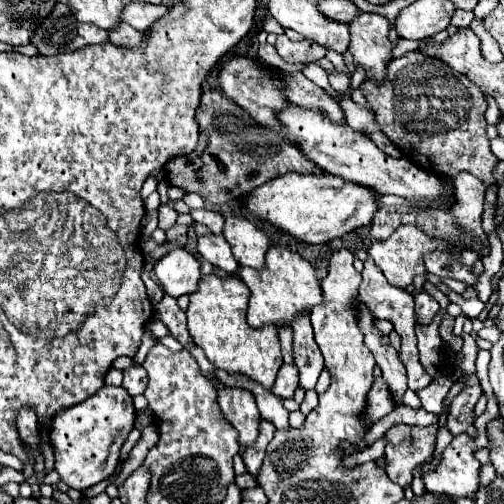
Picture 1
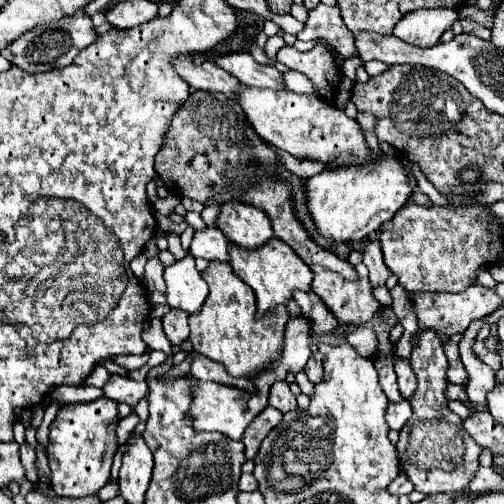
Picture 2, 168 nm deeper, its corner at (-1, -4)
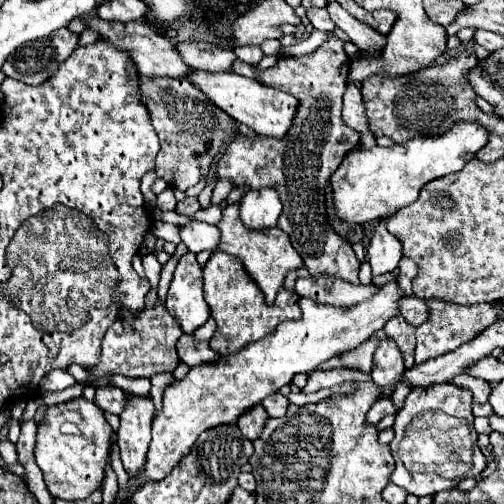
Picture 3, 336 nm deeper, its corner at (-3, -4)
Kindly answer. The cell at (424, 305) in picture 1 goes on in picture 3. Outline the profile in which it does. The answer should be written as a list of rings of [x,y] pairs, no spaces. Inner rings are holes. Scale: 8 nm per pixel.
[[[437,383],[407,395],[405,407],[397,413],[393,425],[395,437],[391,441],[391,451],[397,467],[391,473],[391,483],[403,487],[411,495],[425,497],[457,487],[461,479],[477,477],[487,467],[487,459],[477,447],[471,399],[473,395],[469,389],[461,389],[453,383]]]

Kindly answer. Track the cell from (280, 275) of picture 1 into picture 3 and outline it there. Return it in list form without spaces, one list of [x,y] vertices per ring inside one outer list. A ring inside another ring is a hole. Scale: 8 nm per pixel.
[[[239,203],[227,205],[223,209],[223,217],[217,223],[217,229],[221,231],[219,251],[225,251],[225,253],[235,255],[235,257],[241,259],[247,273],[255,279],[259,289],[265,293],[267,303],[271,305],[275,301],[275,295],[277,295],[279,287],[285,281],[285,275],[291,269],[299,269],[301,263],[303,263],[299,253],[293,249],[293,245],[289,241],[289,235],[285,231],[281,231],[279,227],[271,227],[271,229],[265,229],[265,231],[255,231],[255,229],[245,227],[241,217],[239,217]]]

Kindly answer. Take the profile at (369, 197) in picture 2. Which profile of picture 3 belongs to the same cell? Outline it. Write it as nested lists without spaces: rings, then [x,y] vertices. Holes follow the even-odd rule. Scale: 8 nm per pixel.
[[[455,123],[449,131],[445,131],[443,135],[437,135],[437,137],[415,137],[403,145],[393,145],[389,149],[379,147],[379,145],[375,145],[371,149],[355,149],[343,159],[343,163],[339,165],[339,169],[331,177],[337,215],[349,225],[363,225],[369,221],[379,221],[383,217],[391,217],[399,209],[413,203],[417,199],[421,187],[427,185],[429,181],[461,171],[465,167],[465,163],[471,161],[477,155],[477,151],[487,145],[487,141],[489,141],[489,133],[483,125],[479,125],[479,123]]]

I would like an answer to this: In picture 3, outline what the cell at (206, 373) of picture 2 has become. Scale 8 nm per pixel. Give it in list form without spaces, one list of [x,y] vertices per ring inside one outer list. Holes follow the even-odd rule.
[[[181,335],[177,341],[177,355],[189,367],[211,361],[213,359],[211,351],[213,349],[209,347],[209,341],[197,341],[193,335]]]

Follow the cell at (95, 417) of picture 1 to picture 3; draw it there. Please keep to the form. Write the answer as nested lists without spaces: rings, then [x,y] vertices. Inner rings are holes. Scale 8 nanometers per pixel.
[[[79,397],[47,407],[41,423],[37,425],[35,461],[43,471],[49,493],[65,501],[79,501],[99,489],[105,477],[111,439],[113,429],[107,425],[103,411],[99,411],[95,403]]]

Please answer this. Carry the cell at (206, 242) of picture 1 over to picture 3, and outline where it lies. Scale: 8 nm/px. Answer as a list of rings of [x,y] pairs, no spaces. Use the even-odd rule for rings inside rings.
[[[191,221],[191,223],[181,225],[179,235],[181,235],[181,241],[187,245],[187,249],[193,251],[193,253],[199,253],[199,251],[217,251],[219,229],[215,225]]]

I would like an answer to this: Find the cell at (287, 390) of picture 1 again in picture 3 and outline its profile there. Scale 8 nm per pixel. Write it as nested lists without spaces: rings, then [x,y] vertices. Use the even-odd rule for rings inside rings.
[[[275,393],[275,395],[269,395],[267,399],[263,399],[263,407],[269,417],[283,417],[287,413],[289,401],[281,393]]]

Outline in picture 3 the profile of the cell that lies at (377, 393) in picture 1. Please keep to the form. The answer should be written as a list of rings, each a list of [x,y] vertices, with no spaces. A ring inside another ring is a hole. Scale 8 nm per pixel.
[[[377,331],[375,335],[379,337],[379,345],[373,355],[371,375],[377,385],[387,385],[387,383],[391,383],[391,379],[395,379],[395,375],[401,375],[405,371],[403,353],[395,345],[395,341],[391,341],[385,335],[385,331]]]

